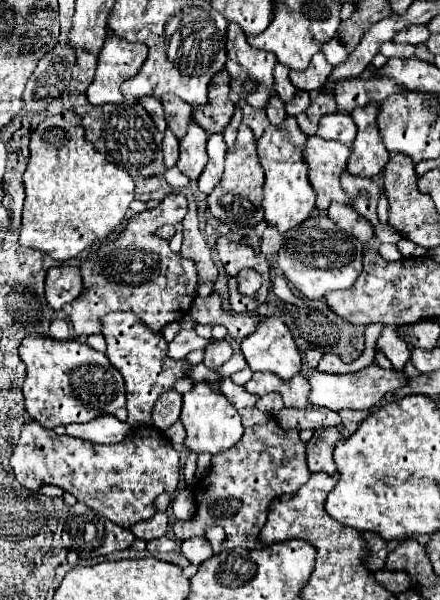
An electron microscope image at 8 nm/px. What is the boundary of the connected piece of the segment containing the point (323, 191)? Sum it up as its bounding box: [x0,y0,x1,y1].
[304,135,350,211]

